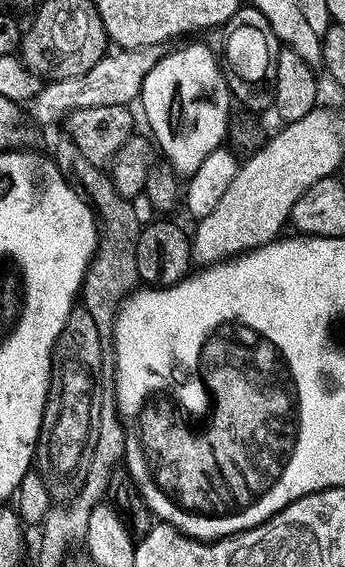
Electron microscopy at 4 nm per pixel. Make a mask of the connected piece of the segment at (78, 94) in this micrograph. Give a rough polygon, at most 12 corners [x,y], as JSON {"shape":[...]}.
{"shape":[[109,53],[78,77],[45,82],[30,100],[44,129],[70,111],[128,107],[142,85]]}

